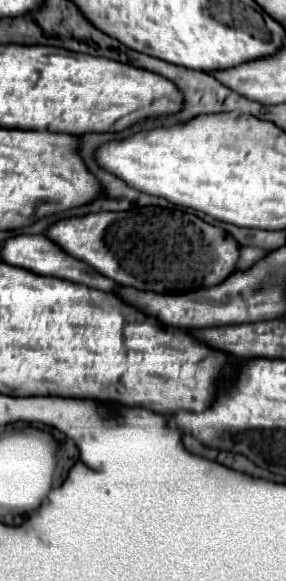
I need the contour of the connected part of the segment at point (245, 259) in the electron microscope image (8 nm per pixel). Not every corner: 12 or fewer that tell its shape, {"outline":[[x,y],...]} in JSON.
{"outline":[[242,247],[236,271],[252,267],[266,257],[266,249]]}

